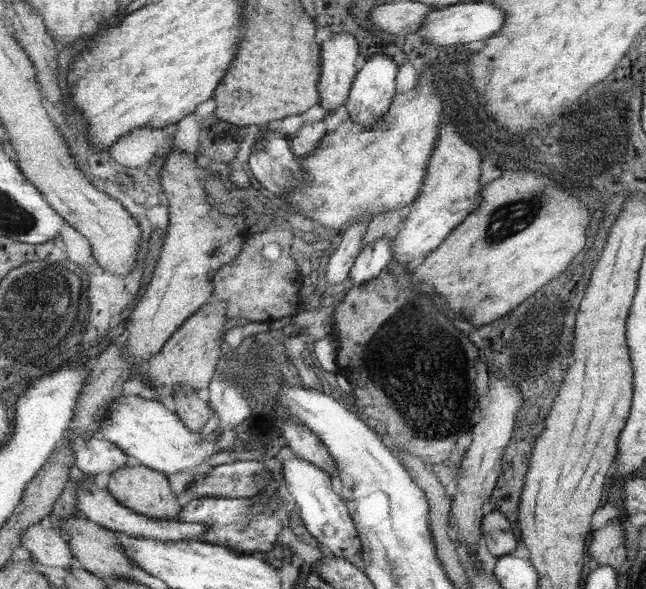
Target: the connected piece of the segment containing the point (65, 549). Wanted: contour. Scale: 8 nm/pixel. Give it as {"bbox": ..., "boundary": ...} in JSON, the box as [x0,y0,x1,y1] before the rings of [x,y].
{"bbox":[21,522,80,570],"boundary":[[[40,522],[25,529],[27,532],[23,534],[21,545],[23,554],[30,554],[45,566],[59,566],[65,570],[71,570],[76,565],[80,566],[75,560],[73,549],[63,529],[43,529]]]}

